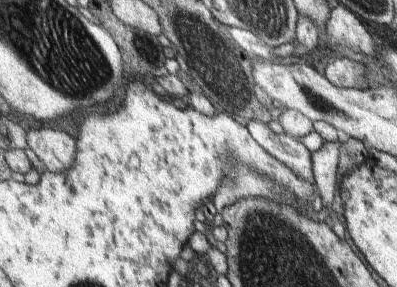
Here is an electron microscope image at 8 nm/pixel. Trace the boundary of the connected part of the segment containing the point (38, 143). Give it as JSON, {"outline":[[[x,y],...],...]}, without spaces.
{"outline":[[[48,125],[28,126],[30,149],[49,171],[68,172],[78,154],[77,138],[72,138],[66,130],[49,128]]]}

